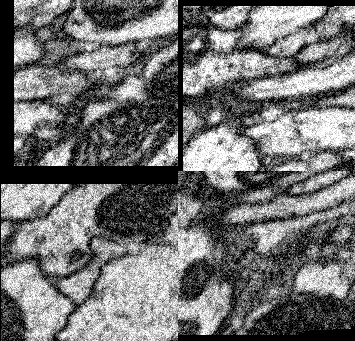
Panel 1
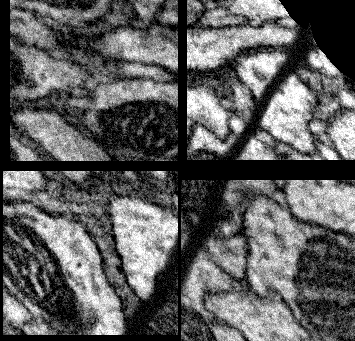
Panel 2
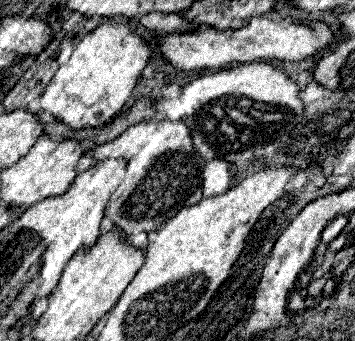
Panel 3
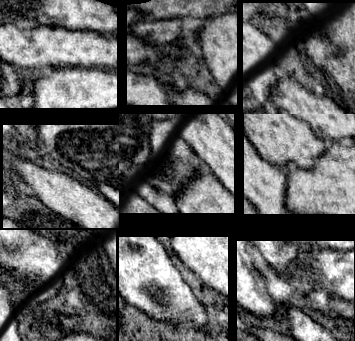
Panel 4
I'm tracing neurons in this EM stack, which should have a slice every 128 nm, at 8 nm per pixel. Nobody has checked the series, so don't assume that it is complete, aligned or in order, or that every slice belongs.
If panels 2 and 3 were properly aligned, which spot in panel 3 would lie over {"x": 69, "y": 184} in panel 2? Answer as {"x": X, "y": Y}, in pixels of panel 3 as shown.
{"x": 295, "y": 176}

